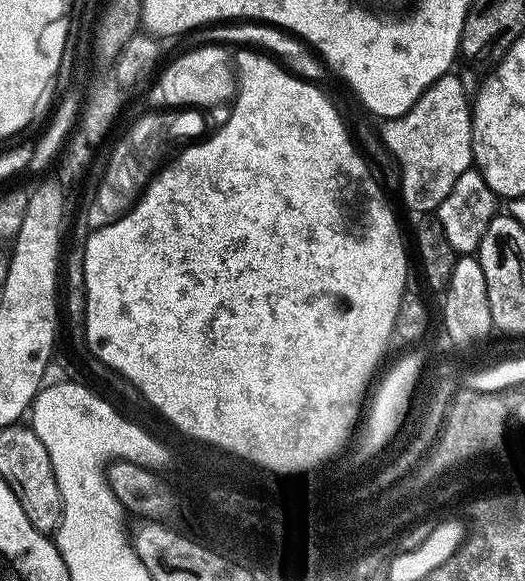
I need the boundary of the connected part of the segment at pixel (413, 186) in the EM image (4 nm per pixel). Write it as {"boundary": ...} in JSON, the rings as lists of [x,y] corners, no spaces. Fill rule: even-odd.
{"boundary":[[[458,73],[442,74],[426,92],[405,112],[396,118],[386,119],[382,123],[383,137],[381,142],[391,154],[394,165],[400,172],[400,189],[403,202],[412,210],[412,215],[430,214],[438,211],[441,200],[453,192],[453,184],[457,184],[457,176],[461,172],[472,169],[471,156],[471,108],[473,102],[467,97],[461,86]]]}

